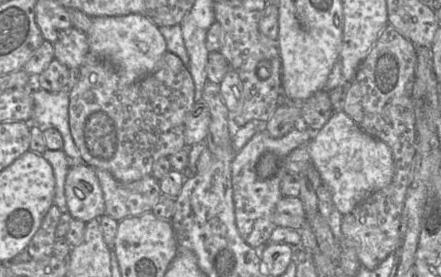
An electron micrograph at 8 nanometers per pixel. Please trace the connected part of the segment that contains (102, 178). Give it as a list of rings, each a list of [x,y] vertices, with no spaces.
[[[95,169],[105,202],[105,214],[117,221],[152,212],[162,192],[159,181],[152,175],[122,183],[103,169]]]

